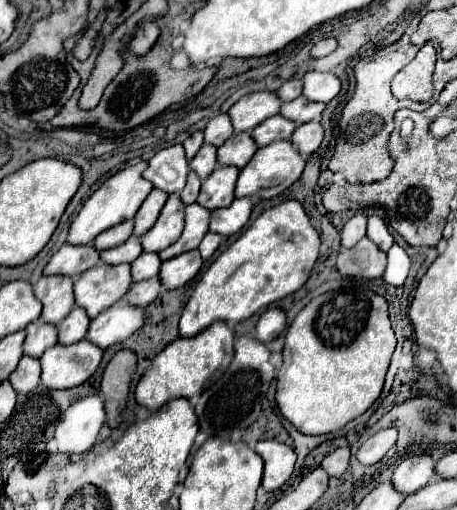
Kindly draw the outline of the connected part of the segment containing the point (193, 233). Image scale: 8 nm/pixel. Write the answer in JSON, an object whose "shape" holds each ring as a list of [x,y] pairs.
{"shape":[[[190,204],[186,206],[186,220],[184,220],[184,232],[182,236],[168,248],[164,248],[158,256],[160,260],[170,260],[174,256],[180,256],[182,252],[194,250],[198,248],[198,244],[202,242],[204,234],[208,232],[208,222],[210,222],[210,210],[198,206],[198,204]]]}

